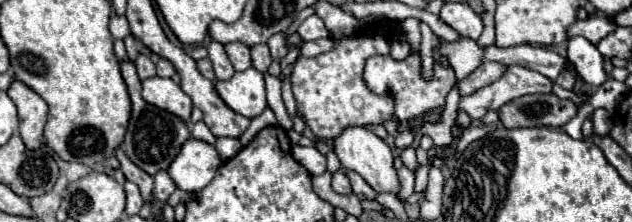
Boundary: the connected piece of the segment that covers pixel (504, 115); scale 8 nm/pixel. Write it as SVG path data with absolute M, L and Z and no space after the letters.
M527 94L499 108L499 118L505 128L563 126L575 114L577 106L555 94Z

